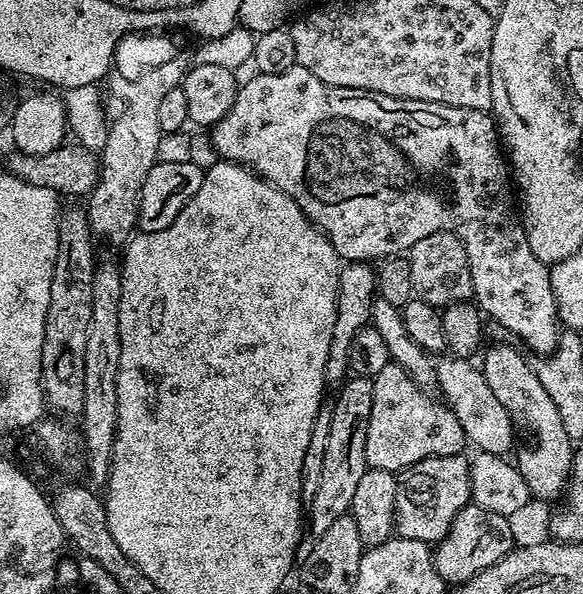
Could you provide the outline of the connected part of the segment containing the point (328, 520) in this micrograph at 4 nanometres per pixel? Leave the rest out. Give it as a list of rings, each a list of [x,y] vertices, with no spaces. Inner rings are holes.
[[[364,375],[347,378],[332,407],[331,435],[326,439],[326,456],[322,459],[322,476],[318,482],[318,495],[310,503],[310,533],[313,538],[326,535],[326,530],[352,509],[354,490],[368,470],[366,463],[366,427],[373,406],[373,385]]]

